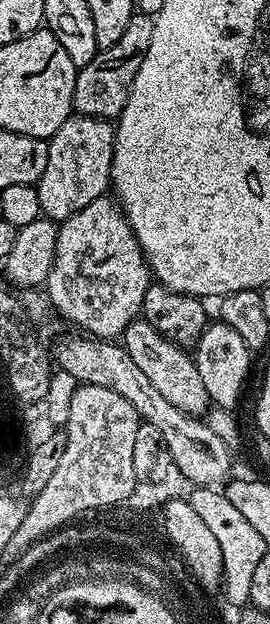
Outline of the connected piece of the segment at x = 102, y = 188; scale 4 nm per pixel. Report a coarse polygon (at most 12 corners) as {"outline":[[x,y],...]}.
{"outline":[[72,113],[35,183],[60,224],[106,197],[112,121]]}

